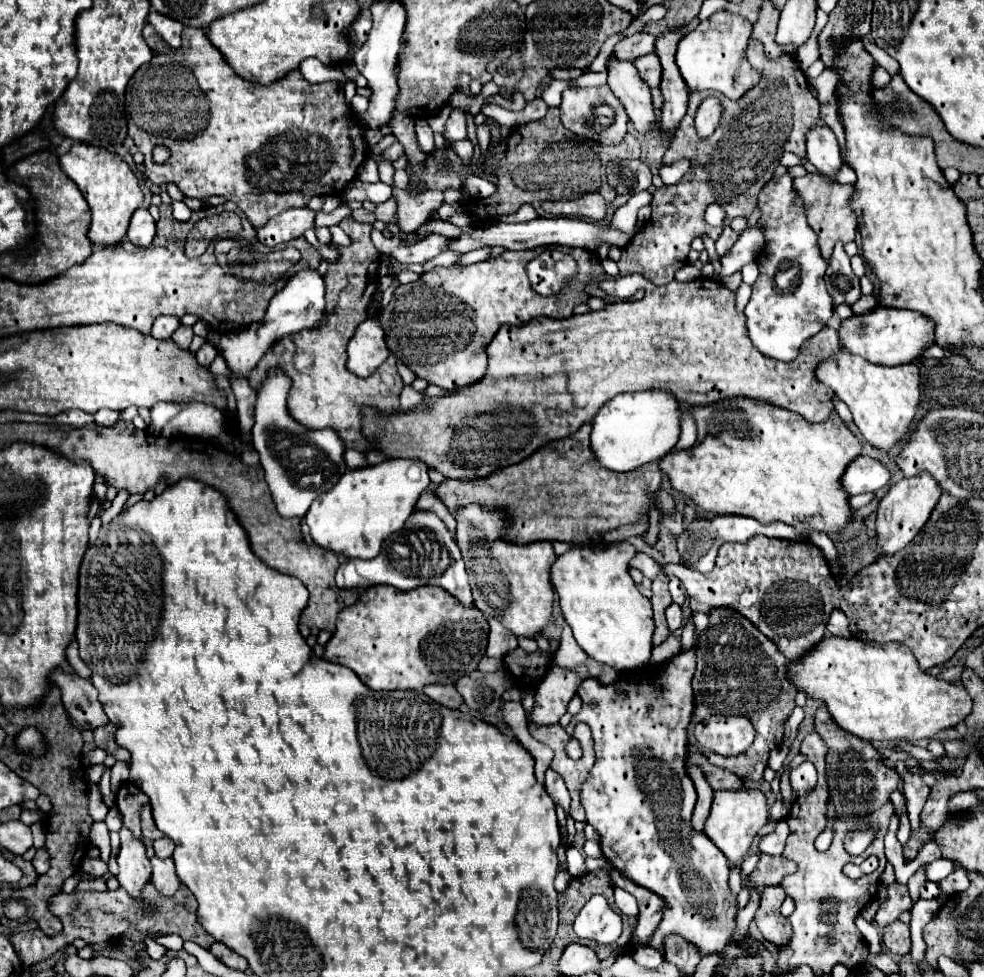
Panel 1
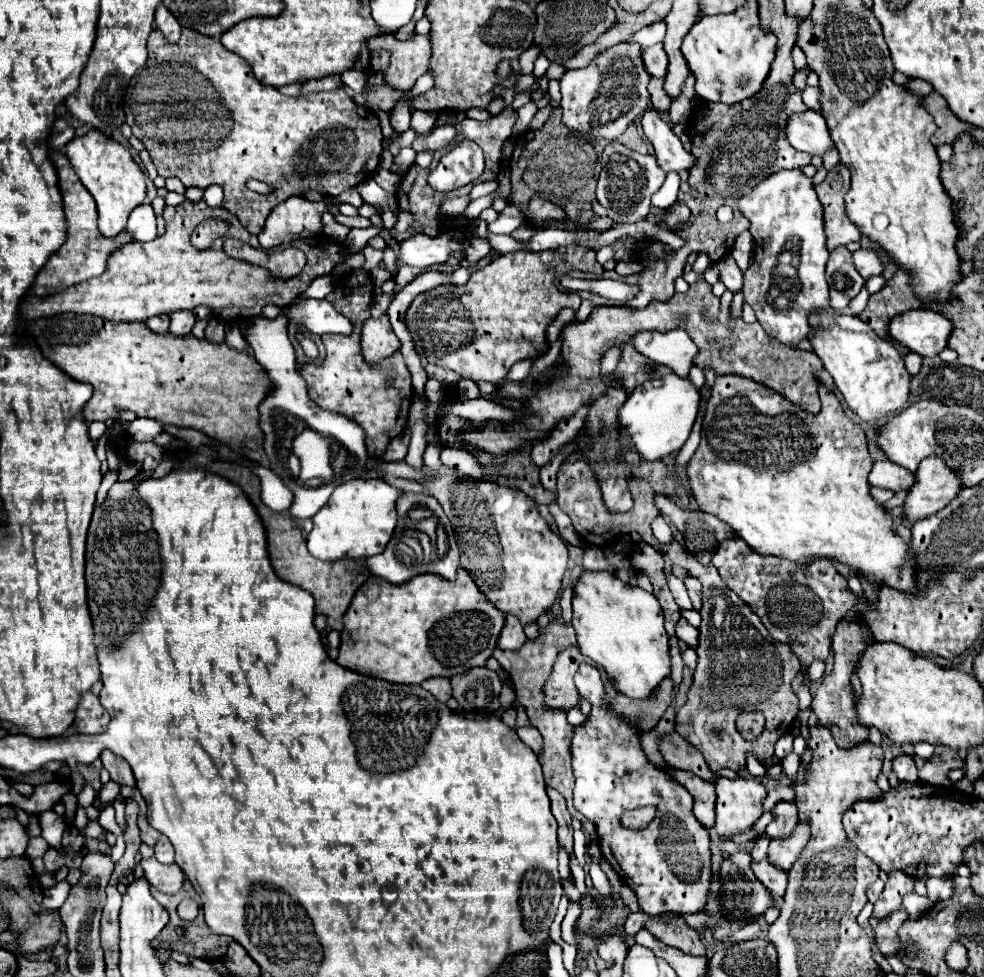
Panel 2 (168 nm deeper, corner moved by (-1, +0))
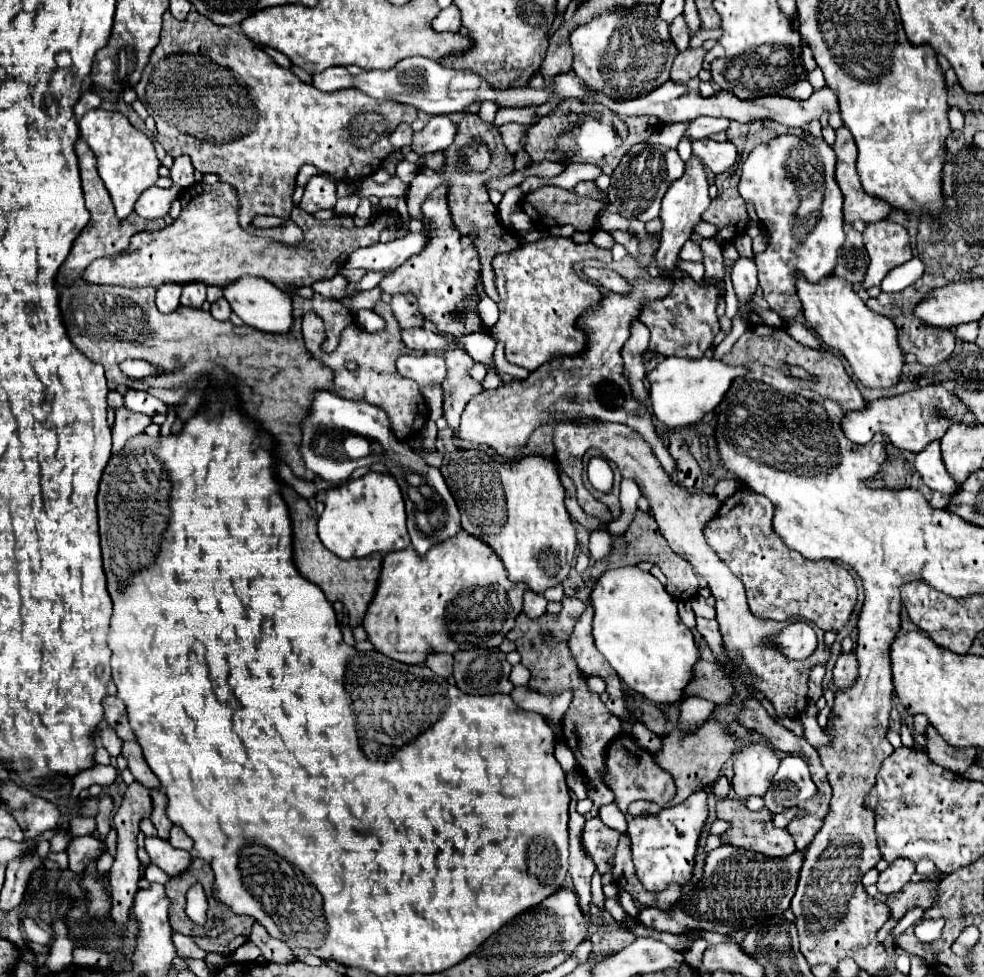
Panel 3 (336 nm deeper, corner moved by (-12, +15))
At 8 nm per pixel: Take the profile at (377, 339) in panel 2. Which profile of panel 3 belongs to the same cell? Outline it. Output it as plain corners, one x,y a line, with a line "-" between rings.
394,295
392,297
392,309
394,315
400,323
402,329
410,329
410,327
420,327
424,325
424,317
422,313
418,313
418,305
414,305
414,295

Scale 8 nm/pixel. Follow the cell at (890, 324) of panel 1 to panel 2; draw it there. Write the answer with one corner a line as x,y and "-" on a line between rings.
907,310
889,322
889,338
923,358
937,356
945,346
951,332
951,322
931,310

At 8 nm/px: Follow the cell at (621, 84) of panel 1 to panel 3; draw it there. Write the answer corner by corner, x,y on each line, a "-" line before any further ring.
698,139
692,141
692,151
694,155
698,155
702,159
702,163
714,173
728,173
732,171
734,163
736,163
736,147
728,141
728,143
718,143
712,139

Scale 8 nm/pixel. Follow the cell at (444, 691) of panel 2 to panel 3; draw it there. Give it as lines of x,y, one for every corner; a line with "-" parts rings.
434,653
430,657
426,657
424,665
428,669
432,669
436,675
440,677
450,677
452,675
452,655
446,653

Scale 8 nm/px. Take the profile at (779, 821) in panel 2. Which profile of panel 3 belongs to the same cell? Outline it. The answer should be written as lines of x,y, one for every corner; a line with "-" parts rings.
788,755
788,757
782,759
780,769
774,775
774,781
770,785
770,791
764,793
762,799
764,799
764,807
766,809
770,809
772,813
782,813
784,809
796,807
800,801
810,799
814,793
816,793
816,785
810,779
810,771
808,771
806,761
802,757
798,757
798,755

